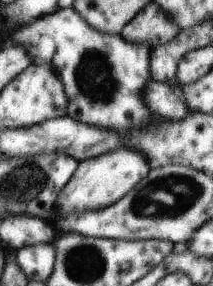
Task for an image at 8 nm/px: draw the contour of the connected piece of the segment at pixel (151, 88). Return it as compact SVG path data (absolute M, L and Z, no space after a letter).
M153 80L142 89L142 101L151 114L165 120L180 120L191 112L186 108L179 84L162 84Z

